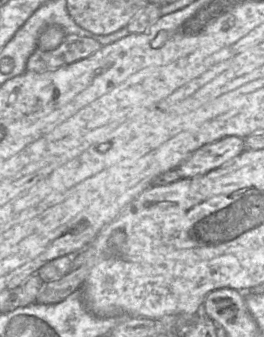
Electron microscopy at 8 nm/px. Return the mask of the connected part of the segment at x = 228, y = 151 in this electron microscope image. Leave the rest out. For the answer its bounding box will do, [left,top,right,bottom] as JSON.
[177,136,247,178]

